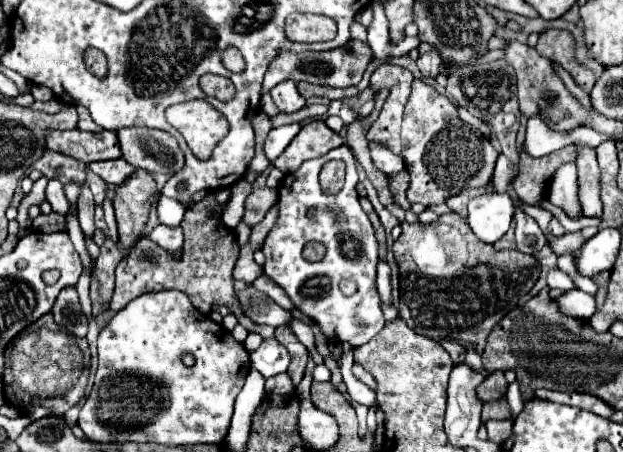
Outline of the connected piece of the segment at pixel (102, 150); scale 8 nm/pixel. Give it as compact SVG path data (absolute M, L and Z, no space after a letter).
M66 130L66 132L48 132L46 140L48 150L62 152L72 156L84 164L96 160L116 160L120 158L120 146L116 134L110 130L102 130L98 134L82 132L82 130Z

